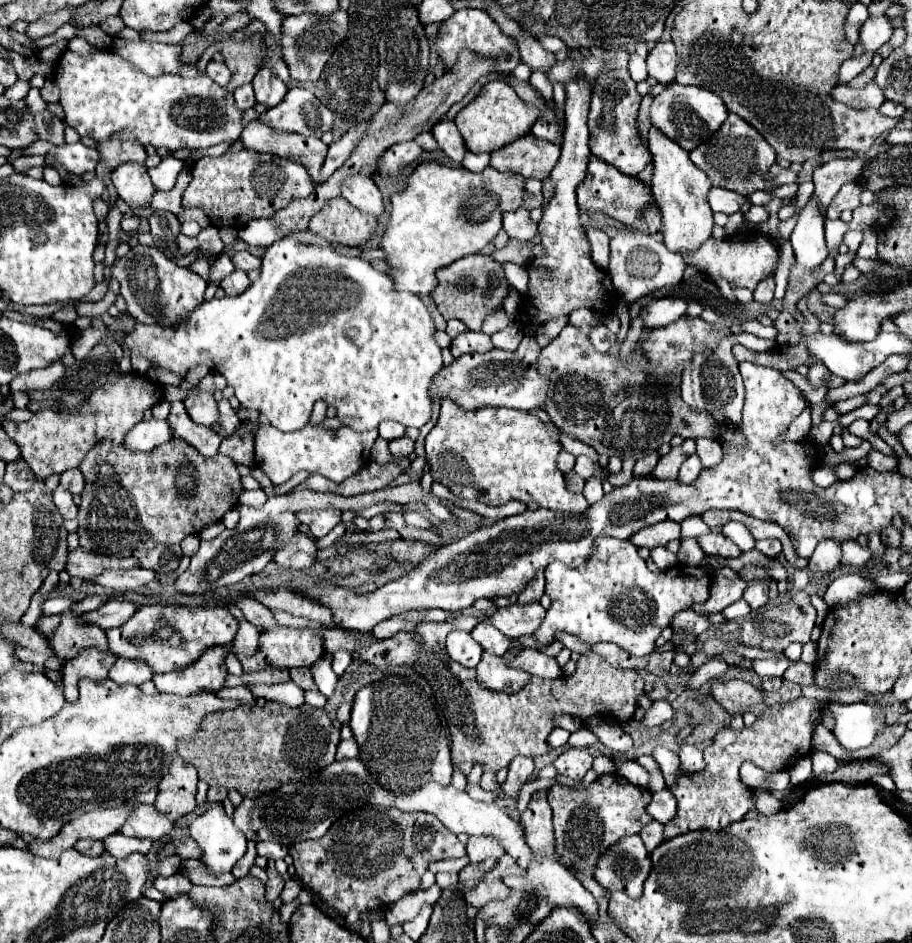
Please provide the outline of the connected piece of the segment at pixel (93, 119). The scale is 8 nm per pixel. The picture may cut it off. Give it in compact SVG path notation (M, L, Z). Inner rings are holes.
M65 50L55 64L53 80L61 90L61 106L65 110L65 122L79 132L81 138L93 138L97 142L109 140L113 134L131 134L143 146L169 148L171 152L181 148L209 148L221 142L235 142L241 136L241 110L235 106L233 94L223 86L209 80L209 76L183 78L177 74L161 74L147 78L143 72L133 68L113 50L95 50L87 58Z

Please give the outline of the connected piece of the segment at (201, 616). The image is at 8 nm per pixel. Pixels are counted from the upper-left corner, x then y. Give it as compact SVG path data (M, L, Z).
M143 606L123 626L107 630L109 646L117 656L137 658L147 662L153 672L183 670L195 662L207 648L225 646L235 640L239 622L227 608L169 608Z

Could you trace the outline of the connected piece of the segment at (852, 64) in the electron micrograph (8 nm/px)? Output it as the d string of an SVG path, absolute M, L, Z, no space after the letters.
M863 54L856 59L846 60L839 70L839 83L848 84L853 78L870 66L871 62L872 56L869 56L869 54Z

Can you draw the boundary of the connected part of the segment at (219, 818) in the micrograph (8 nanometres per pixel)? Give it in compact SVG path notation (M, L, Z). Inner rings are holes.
M207 804L205 814L195 816L189 830L203 852L199 862L215 876L231 872L235 862L247 850L245 836L225 814L223 804Z

